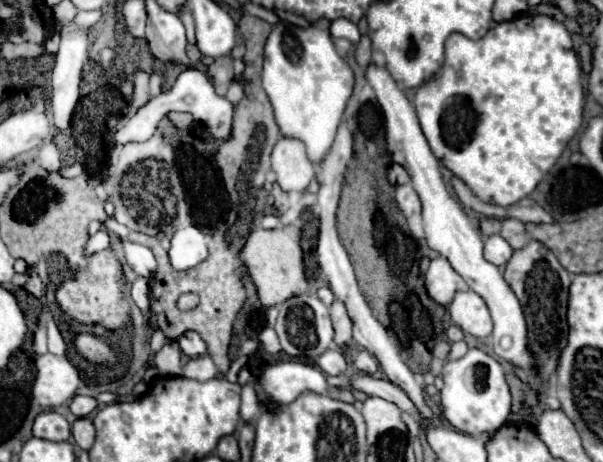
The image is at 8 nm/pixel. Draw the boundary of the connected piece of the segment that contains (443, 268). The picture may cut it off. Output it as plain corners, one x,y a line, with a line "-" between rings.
436,256
430,260
430,268
426,272
426,290
434,302
448,306
458,290
468,290
468,284
448,264
448,260
444,260
444,256

